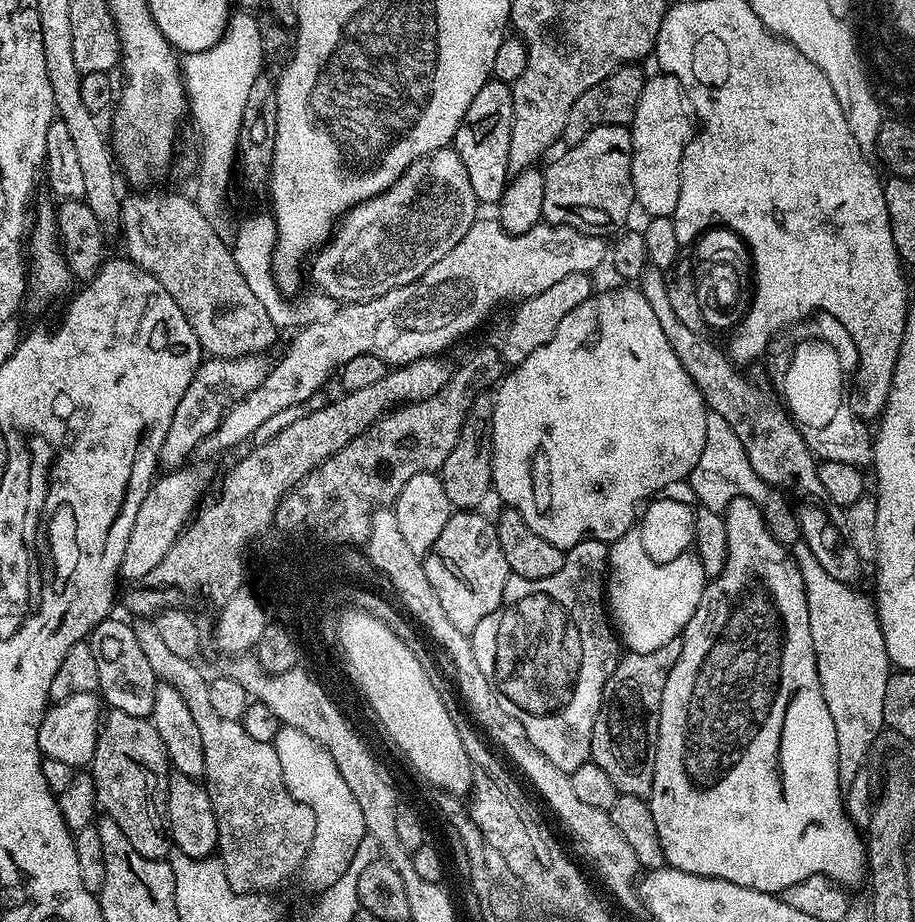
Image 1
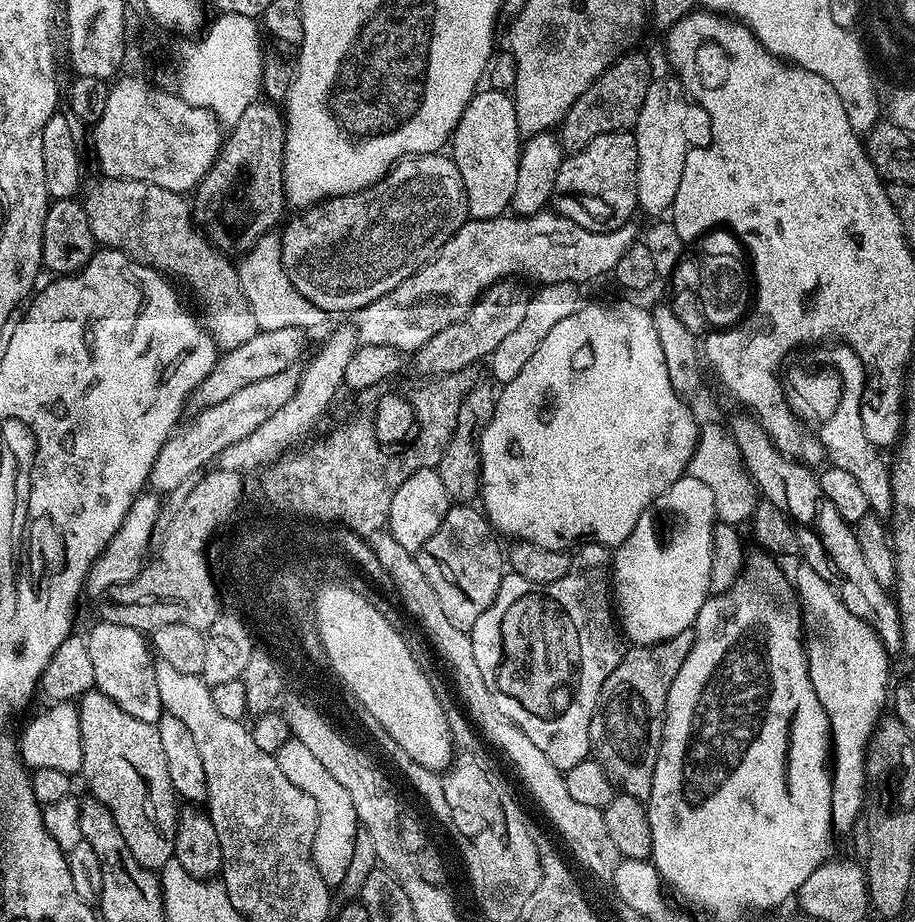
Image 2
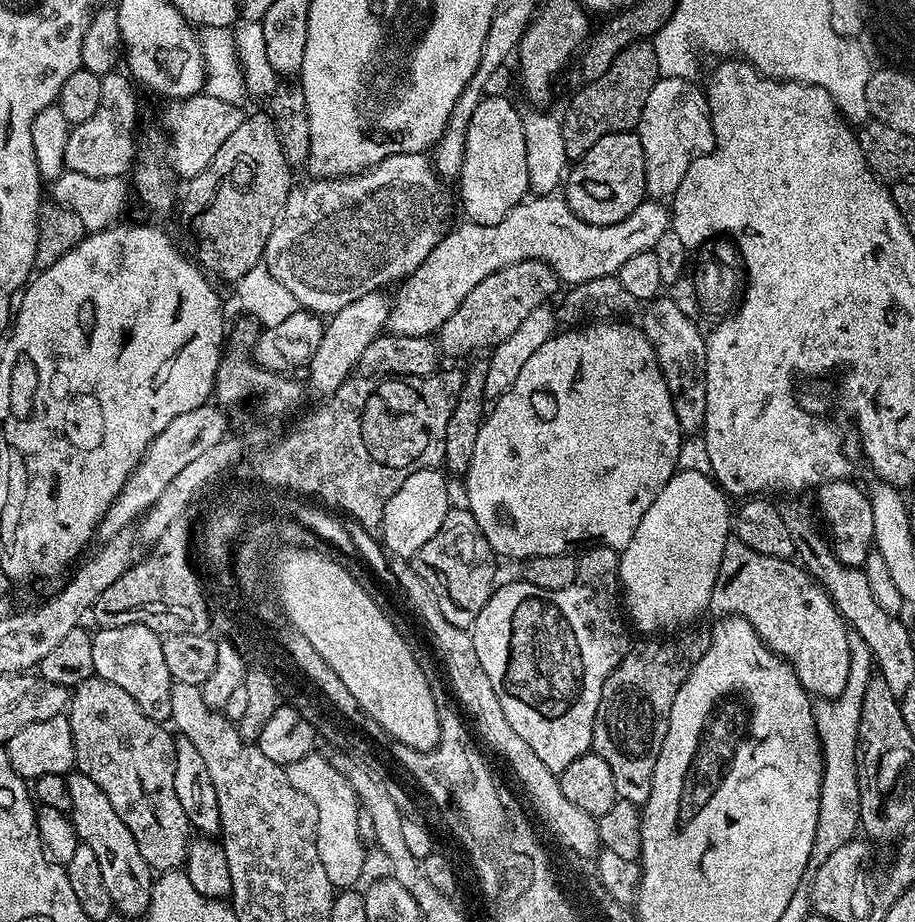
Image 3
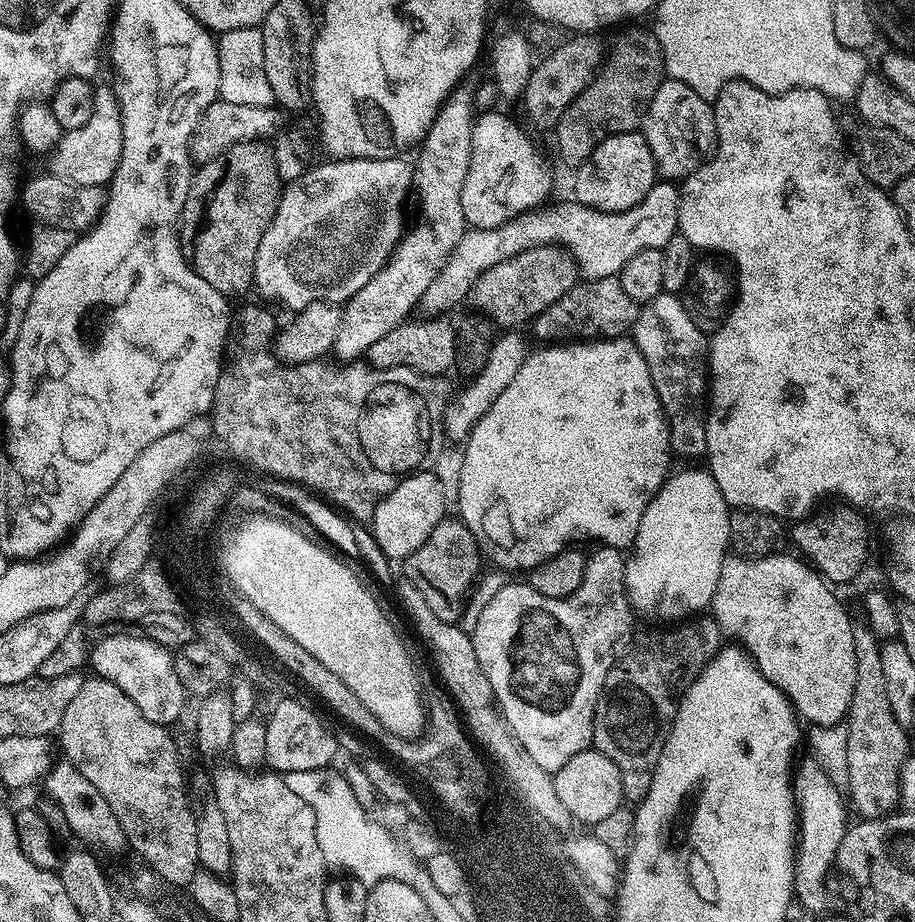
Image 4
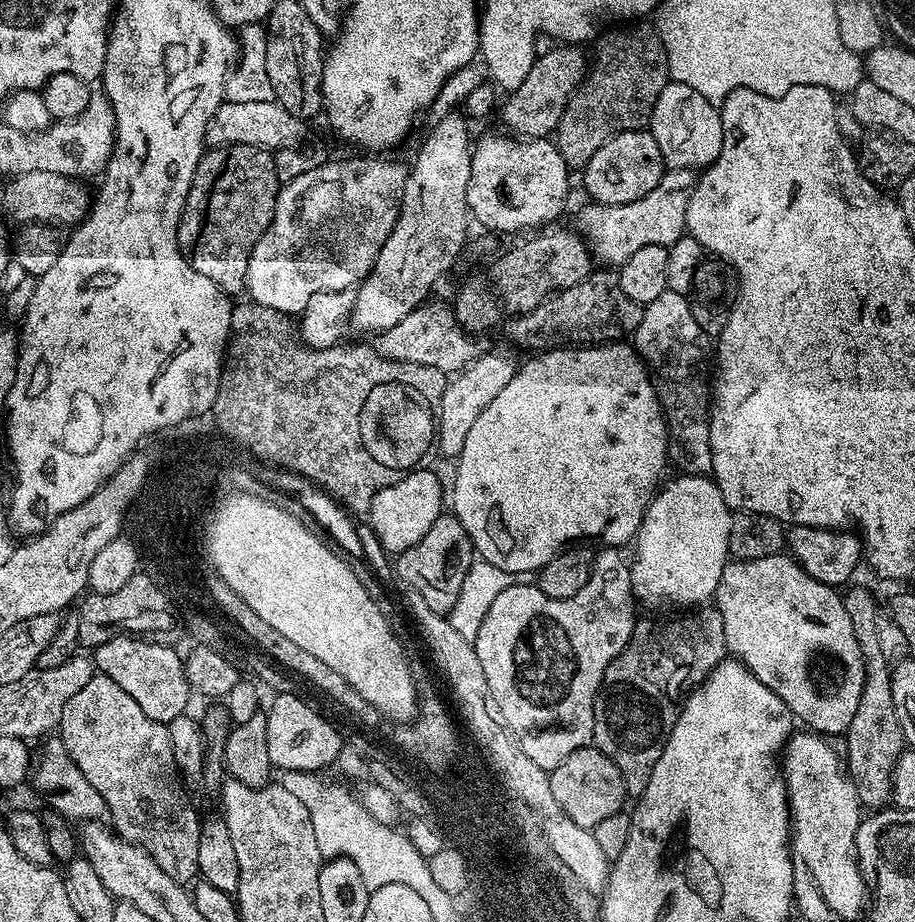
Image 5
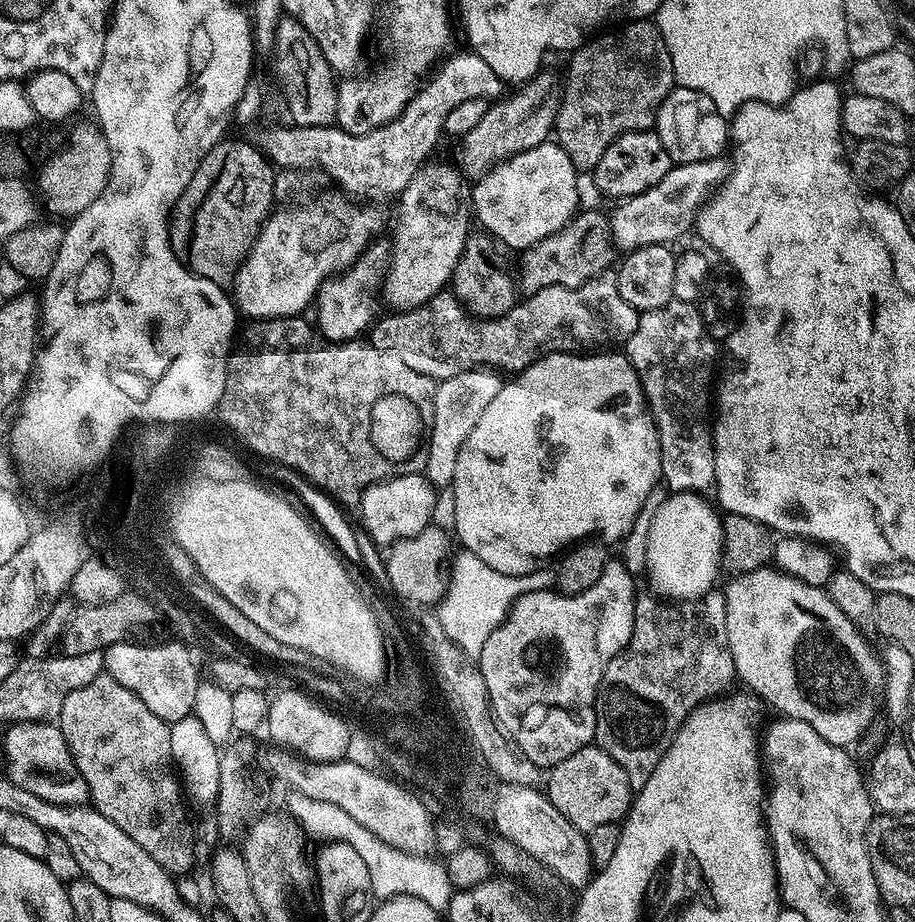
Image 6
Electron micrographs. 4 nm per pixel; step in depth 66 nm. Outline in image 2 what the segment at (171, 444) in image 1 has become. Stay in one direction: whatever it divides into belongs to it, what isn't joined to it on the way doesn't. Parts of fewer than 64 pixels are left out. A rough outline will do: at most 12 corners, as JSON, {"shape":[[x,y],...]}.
{"shape":[[305,329],[257,331],[217,355],[196,410],[293,367]]}

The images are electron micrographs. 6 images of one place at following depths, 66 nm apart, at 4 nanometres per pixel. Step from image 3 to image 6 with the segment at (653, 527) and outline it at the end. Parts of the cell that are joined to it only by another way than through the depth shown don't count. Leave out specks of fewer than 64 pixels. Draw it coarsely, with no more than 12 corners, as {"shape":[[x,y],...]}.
{"shape":[[672,492],[648,524],[649,589],[713,591],[724,522],[699,492]]}

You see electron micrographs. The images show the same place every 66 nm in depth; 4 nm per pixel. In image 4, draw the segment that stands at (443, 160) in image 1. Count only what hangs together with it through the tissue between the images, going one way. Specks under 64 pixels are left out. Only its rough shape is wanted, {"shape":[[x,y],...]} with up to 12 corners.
{"shape":[[338,160],[283,185],[255,291],[343,305],[406,232],[414,168]]}

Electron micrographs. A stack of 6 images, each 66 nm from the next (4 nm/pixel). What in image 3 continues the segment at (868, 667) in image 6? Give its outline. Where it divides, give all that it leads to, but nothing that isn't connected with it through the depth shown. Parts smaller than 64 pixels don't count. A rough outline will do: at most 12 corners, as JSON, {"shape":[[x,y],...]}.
{"shape":[[729,538],[708,608],[741,616],[809,697],[840,696],[850,629],[792,560]]}

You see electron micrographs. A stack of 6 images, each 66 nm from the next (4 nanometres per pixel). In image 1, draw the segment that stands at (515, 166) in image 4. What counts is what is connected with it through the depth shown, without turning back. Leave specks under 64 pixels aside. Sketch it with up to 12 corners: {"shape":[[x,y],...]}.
{"shape":[[489,78],[454,141],[481,205],[510,179],[512,90]]}

